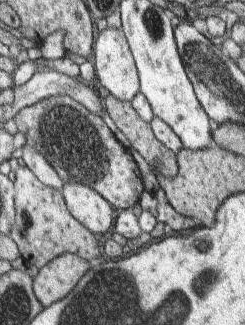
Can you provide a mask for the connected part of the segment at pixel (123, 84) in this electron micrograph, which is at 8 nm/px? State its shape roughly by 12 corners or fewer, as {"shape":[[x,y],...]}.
{"shape":[[121,28],[96,31],[90,58],[103,88],[122,101],[140,91]]}

